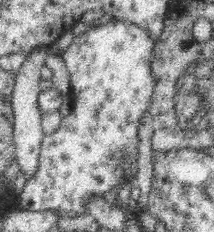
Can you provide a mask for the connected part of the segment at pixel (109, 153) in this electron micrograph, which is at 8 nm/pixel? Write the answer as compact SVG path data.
M117 21L103 26L90 27L86 33L76 37L68 49L63 52L66 69L70 73L70 111L64 113L58 130L46 135L41 143L38 156L38 168L32 178L28 178L20 194L19 203L26 211L74 212L74 215L86 214L88 200L92 196L109 197L115 195L136 176L136 159L140 156L140 118L146 114L152 103L155 81L151 65L159 45L143 28Z

